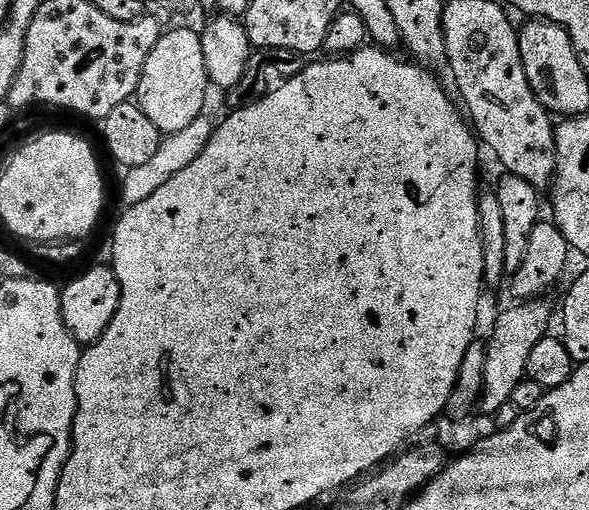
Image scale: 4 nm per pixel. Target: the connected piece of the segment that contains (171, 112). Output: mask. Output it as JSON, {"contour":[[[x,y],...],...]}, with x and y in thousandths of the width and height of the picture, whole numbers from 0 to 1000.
{"contour":[[[295,55],[280,61],[272,73],[268,90],[255,98],[228,200],[268,247],[273,263],[301,259],[323,247],[329,231],[348,225],[346,202],[353,196],[357,167],[350,114],[343,106],[340,63],[331,55]]]}

